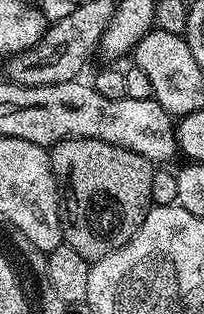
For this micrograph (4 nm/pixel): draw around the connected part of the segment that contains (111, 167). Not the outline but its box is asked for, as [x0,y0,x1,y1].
[49,138,154,260]

